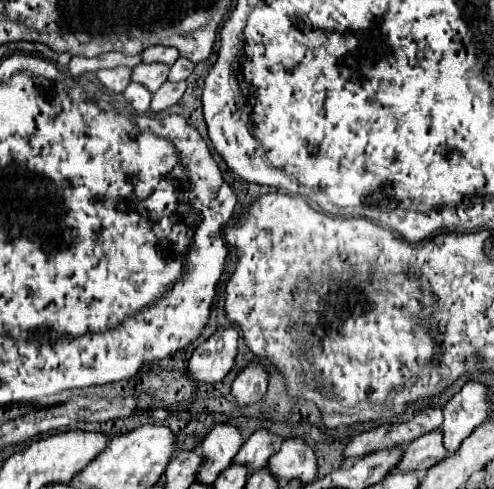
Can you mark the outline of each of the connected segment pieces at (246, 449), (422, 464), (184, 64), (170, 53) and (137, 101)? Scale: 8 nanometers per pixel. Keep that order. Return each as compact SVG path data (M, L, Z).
M262 427L248 437L248 441L242 445L238 455L234 457L234 463L246 463L252 469L260 469L268 463L270 455L276 453L276 449L280 449L280 445L282 445L282 437Z
M434 429L432 433L426 433L424 437L418 437L414 439L404 457L402 457L402 463L398 465L396 471L408 471L408 469L418 469L418 471L424 471L424 469L430 469L432 465L440 463L442 459L448 457L448 451L444 447L444 433L440 433L442 429Z
M180 57L180 59L172 65L168 79L170 79L170 81L184 81L184 79L188 79L188 75L194 71L194 67L196 67L196 65L194 65L190 59Z
M154 45L142 51L142 61L144 63L168 63L172 65L178 59L178 49L174 47L164 47L164 45Z
M130 83L124 89L124 97L128 99L128 103L136 109L136 113L146 113L150 109L150 101L152 101L152 93L138 83Z

